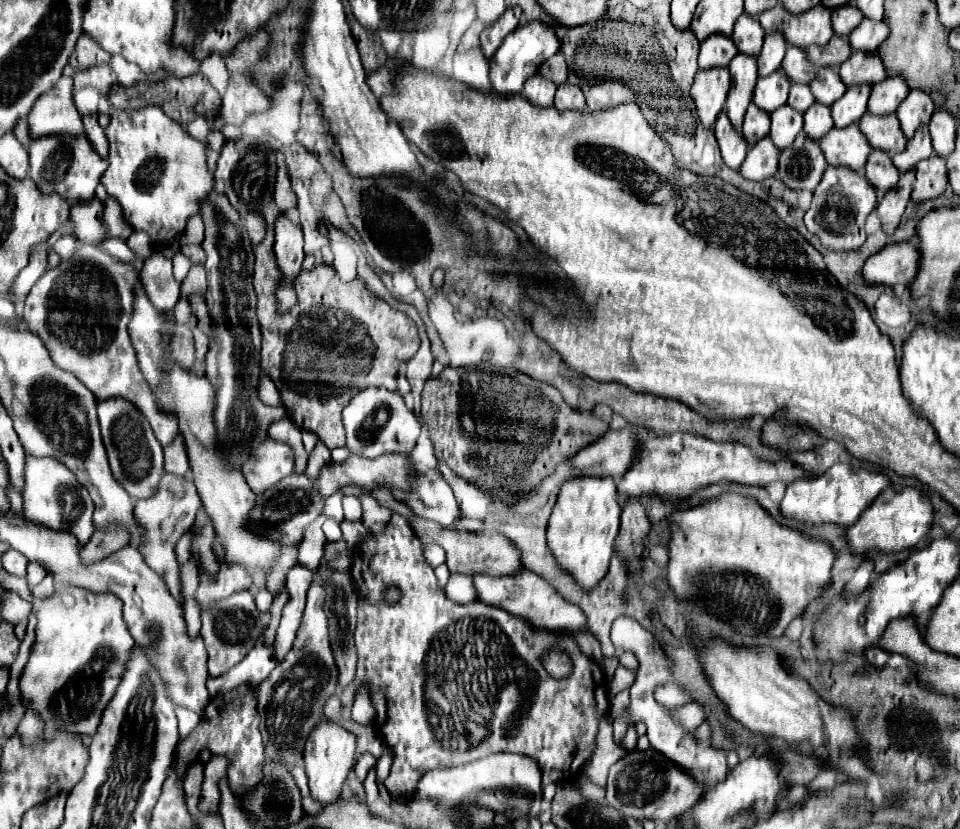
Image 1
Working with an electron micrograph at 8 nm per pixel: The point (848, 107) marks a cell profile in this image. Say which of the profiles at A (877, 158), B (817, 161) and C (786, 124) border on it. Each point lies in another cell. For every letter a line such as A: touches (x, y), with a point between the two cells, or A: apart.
A: apart
B: apart
C: apart

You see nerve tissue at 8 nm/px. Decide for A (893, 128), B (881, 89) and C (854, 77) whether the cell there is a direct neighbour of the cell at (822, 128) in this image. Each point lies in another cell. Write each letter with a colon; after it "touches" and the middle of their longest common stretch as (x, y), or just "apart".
A: apart
B: apart
C: apart

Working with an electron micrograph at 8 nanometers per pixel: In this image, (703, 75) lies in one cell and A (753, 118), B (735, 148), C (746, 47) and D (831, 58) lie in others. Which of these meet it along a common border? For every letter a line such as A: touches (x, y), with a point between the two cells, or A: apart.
A: apart
B: touches (717, 117)
C: apart
D: apart

